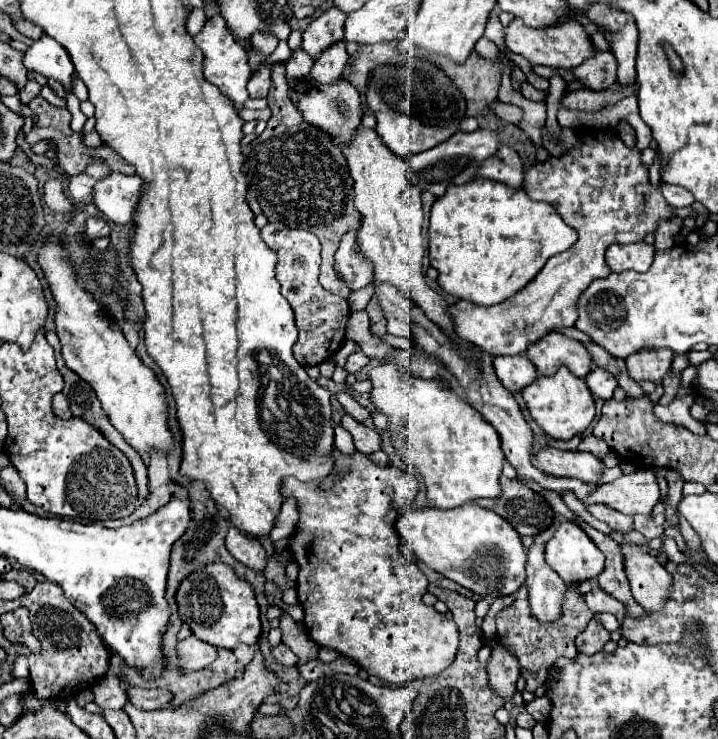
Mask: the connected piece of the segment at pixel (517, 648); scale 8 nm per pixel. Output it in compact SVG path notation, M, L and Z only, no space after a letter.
M579 582L569 584L569 590L565 592L563 606L561 606L561 616L555 622L539 622L533 616L529 600L527 600L527 586L521 586L515 596L517 596L515 602L509 608L501 610L497 616L497 638L519 660L521 674L527 680L527 690L535 692L539 686L543 686L547 672L549 672L551 664L555 662L555 658L559 658L559 656L575 658L577 656L575 638L579 632L585 630L585 626L593 618L593 612L589 610L583 594L579 592Z

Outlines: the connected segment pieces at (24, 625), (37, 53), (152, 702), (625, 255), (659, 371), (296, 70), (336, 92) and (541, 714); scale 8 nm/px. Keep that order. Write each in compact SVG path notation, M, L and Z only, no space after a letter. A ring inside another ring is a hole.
M17 608L13 612L7 612L1 616L3 632L5 638L11 644L23 644L27 646L33 654L41 652L41 642L33 636L31 632L31 622L29 622L29 612L25 608Z
M43 34L27 49L23 56L23 64L27 70L39 72L45 78L57 78L65 88L69 88L71 74L75 72L67 50L47 34Z
M127 688L129 702L139 708L139 710L159 710L165 708L171 700L173 694L169 690L145 690L145 688Z
M633 242L633 244L611 244L607 248L607 264L613 272L647 272L653 264L655 248L647 242Z
M647 348L647 350L639 350L639 352L631 354L625 362L627 362L629 376L635 382L641 382L641 380L657 382L657 380L663 380L663 376L669 372L671 360L673 360L671 350Z
M299 48L295 52L295 56L285 62L285 66L287 66L287 78L291 78L291 76L307 78L313 64L311 64L311 58L307 58L307 54L303 54L303 48Z
M343 80L339 86L319 86L319 90L311 88L307 94L297 94L297 108L307 122L319 126L321 130L329 130L337 144L347 144L353 138L353 132L359 128L363 116L359 92L347 80Z
M539 696L539 698L533 698L529 704L525 704L525 710L537 720L537 722L545 722L547 720L547 714L551 710L551 704L545 696Z

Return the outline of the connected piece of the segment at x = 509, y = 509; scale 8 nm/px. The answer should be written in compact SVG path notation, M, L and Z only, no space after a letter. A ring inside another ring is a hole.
M501 476L499 484L503 488L503 494L499 498L479 498L475 500L475 504L505 518L521 536L535 536L551 526L553 510L541 494L533 492L519 480L509 480L507 476Z

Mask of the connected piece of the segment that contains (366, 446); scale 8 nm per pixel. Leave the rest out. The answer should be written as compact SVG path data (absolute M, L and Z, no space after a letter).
M343 414L341 426L353 436L354 446L357 451L371 454L380 450L382 444L380 435L361 424L361 422L357 422L351 414Z

